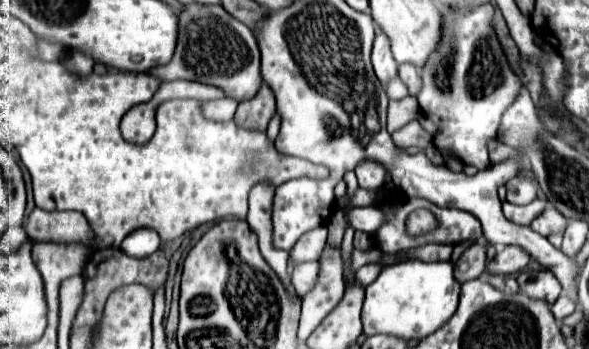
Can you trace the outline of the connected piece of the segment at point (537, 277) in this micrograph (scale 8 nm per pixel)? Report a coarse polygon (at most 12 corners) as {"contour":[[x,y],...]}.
{"contour":[[546,269],[522,271],[518,285],[524,295],[552,305],[562,285]]}

